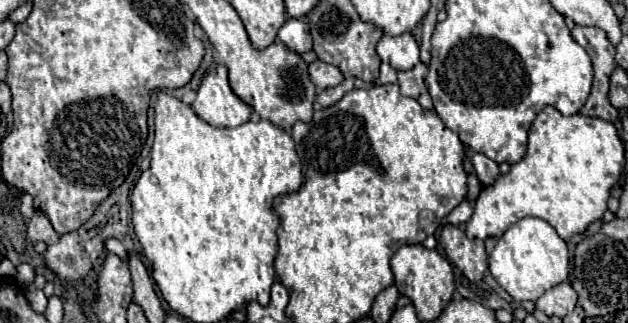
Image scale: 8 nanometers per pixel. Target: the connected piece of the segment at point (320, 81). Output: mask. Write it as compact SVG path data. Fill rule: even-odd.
M314 61L308 65L308 75L310 81L316 85L316 89L328 89L328 87L336 87L338 83L344 81L342 73L338 67L328 65L324 61Z

